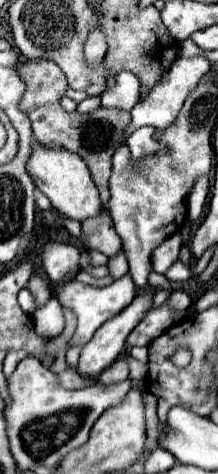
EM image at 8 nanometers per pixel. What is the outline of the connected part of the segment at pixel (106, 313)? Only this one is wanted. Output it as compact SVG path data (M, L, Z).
M127 275L121 277L121 279L117 279L117 281L113 281L113 283L107 285L107 287L85 285L85 283L81 283L81 281L77 281L77 279L59 285L57 291L55 291L55 297L59 299L59 303L61 303L63 309L71 309L73 315L77 317L77 329L75 329L75 333L71 335L71 339L67 341L67 346L73 347L73 345L79 345L79 347L83 347L83 345L89 343L93 337L93 333L95 333L105 321L109 321L113 315L117 315L121 309L125 309L125 307L133 301L135 291L137 291L137 289L135 289L133 281L131 281Z

